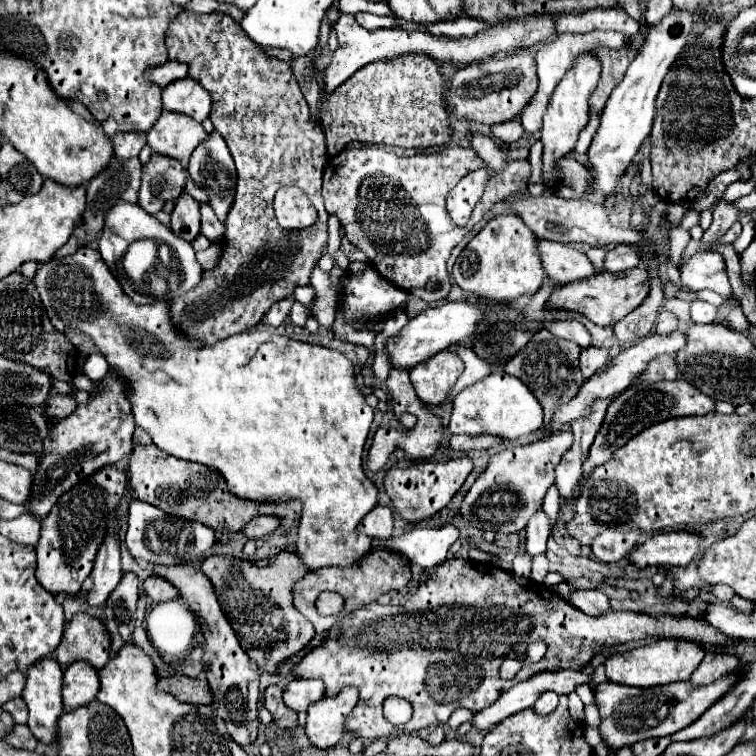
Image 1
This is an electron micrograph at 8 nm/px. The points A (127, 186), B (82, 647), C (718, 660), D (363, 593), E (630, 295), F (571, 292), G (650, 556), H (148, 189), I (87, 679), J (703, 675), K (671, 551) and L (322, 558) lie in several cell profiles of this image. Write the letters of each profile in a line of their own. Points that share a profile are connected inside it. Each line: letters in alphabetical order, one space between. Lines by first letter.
A
B
C J
D
E F
G K
H
I
L

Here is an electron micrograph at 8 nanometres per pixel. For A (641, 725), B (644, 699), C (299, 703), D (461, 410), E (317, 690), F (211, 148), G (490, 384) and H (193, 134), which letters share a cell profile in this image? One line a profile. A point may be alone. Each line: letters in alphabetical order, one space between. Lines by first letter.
A B
C E
D G
F
H

